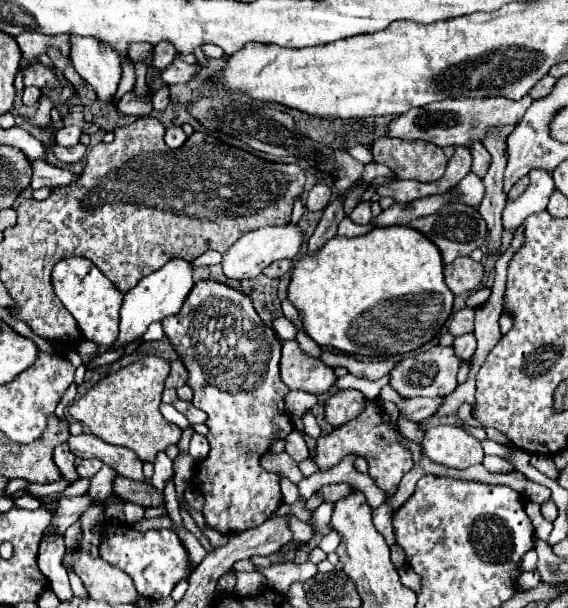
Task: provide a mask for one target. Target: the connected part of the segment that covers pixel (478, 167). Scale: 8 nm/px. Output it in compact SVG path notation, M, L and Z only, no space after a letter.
M473 143L471 145L471 153L473 153L473 167L471 167L471 171L477 173L479 177L485 177L487 171L489 171L489 165L491 165L489 151L481 143Z

